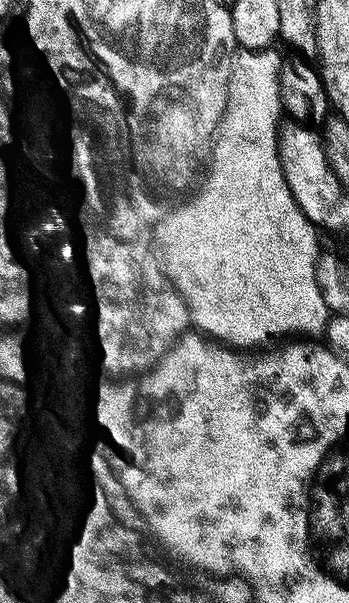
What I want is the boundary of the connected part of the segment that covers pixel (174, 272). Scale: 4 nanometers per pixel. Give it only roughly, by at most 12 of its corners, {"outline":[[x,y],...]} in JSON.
{"outline":[[241,51],[202,187],[154,228],[195,331],[323,337],[280,161],[285,57]]}

